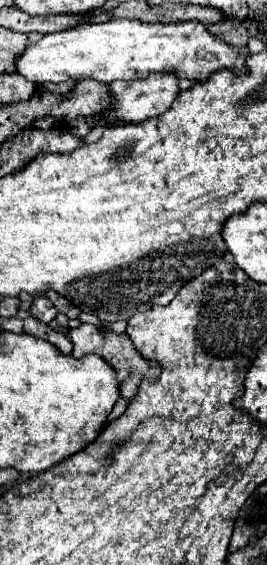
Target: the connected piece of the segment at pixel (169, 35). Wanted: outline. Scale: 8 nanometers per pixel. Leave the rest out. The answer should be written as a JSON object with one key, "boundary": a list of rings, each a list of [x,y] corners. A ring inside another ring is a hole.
{"boundary":[[[112,18],[106,22],[90,22],[80,24],[76,28],[44,34],[44,38],[36,44],[26,46],[24,54],[16,60],[16,72],[22,74],[26,80],[34,84],[44,82],[64,82],[68,78],[94,78],[100,82],[114,82],[114,80],[132,80],[140,76],[148,76],[148,72],[176,72],[180,78],[194,78],[204,82],[210,74],[222,68],[230,68],[234,72],[244,72],[244,60],[250,54],[248,48],[230,48],[228,44],[216,40],[200,22],[180,22],[180,24],[142,24],[138,20],[126,18]]]}

